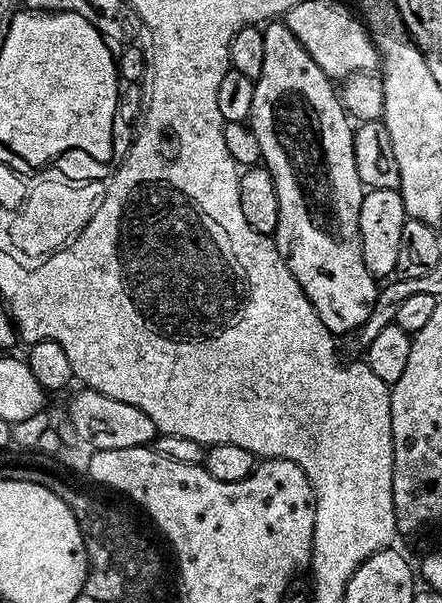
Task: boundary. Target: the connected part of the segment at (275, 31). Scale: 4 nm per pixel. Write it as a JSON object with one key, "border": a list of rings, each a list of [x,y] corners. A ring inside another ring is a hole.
{"border":[[[271,21],[262,28],[263,32],[263,64],[261,65],[261,73],[258,79],[254,80],[253,103],[249,113],[249,130],[254,135],[254,139],[258,145],[260,160],[264,168],[270,173],[272,181],[274,181],[274,189],[278,199],[278,219],[276,221],[275,230],[273,232],[273,246],[280,259],[283,260],[284,267],[287,272],[295,279],[300,290],[303,291],[308,302],[311,303],[317,317],[321,319],[325,325],[325,329],[330,331],[332,336],[339,335],[349,336],[358,331],[370,315],[370,309],[373,307],[374,299],[377,292],[376,276],[370,275],[365,269],[365,261],[361,257],[361,249],[359,248],[359,207],[363,200],[365,189],[359,178],[355,175],[355,162],[352,155],[352,141],[354,132],[352,128],[345,123],[346,112],[341,108],[338,101],[332,80],[328,79],[325,73],[321,73],[321,69],[317,69],[317,65],[313,65],[313,61],[295,42],[295,38],[287,31],[287,26],[281,21]]]}

